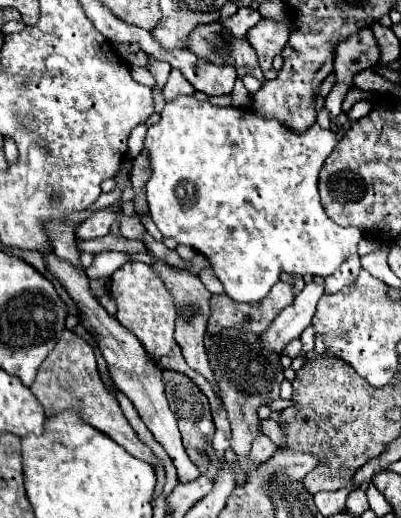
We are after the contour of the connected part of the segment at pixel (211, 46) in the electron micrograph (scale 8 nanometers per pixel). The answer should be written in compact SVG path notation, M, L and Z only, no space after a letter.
M221 21L209 25L197 25L189 37L183 41L183 47L193 51L197 57L211 61L213 65L227 67L247 67L247 73L259 67L259 59L247 37L233 37Z

